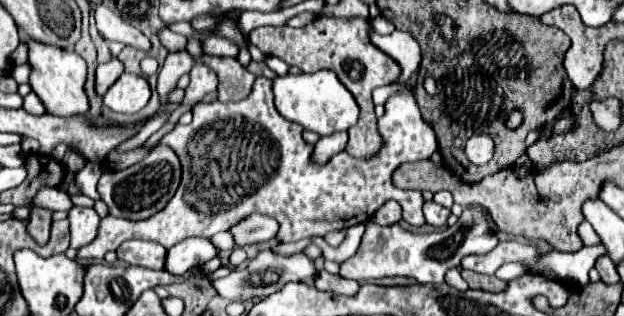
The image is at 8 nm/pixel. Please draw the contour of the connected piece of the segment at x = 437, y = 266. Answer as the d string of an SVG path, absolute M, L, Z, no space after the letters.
M478 208L464 210L454 226L446 228L444 232L432 234L416 234L410 230L402 230L400 224L380 226L374 220L364 222L364 226L366 232L362 236L360 248L352 258L340 264L340 276L358 282L372 282L384 276L410 276L422 284L442 284L446 270L458 266L464 256L486 254L498 244L494 232L490 232L488 222Z

